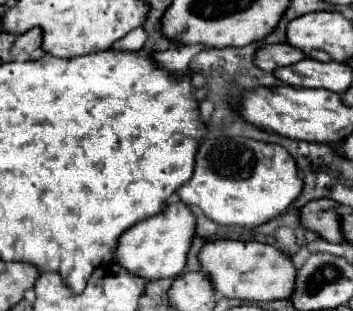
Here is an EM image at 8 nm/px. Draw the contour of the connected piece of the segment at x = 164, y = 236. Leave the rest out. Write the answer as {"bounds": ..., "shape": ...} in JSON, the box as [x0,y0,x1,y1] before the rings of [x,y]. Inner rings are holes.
{"bounds":[115,202,195,280],"shape":[[[183,202],[169,204],[163,212],[141,220],[139,224],[131,226],[125,236],[119,240],[117,256],[115,262],[119,266],[125,266],[131,274],[137,274],[147,280],[159,280],[159,278],[175,278],[183,272],[187,254],[193,246],[193,236],[195,236],[195,214],[185,206]]]}

